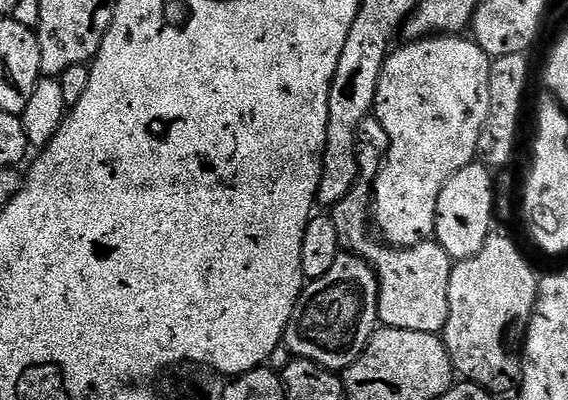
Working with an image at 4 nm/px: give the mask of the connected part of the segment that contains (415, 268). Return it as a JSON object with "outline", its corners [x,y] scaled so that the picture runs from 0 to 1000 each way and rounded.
{"outline":[[[643,295],[634,320],[627,320],[630,448],[620,480],[613,480],[613,490],[606,490],[606,500],[585,520],[595,610],[604,628],[629,635],[658,668],[665,688],[665,803],[674,818],[776,838],[789,810],[789,700],[796,663],[789,630],[782,630],[769,600],[695,620],[674,610],[651,578],[658,445],[681,380],[683,330],[676,330],[664,295]]]}

